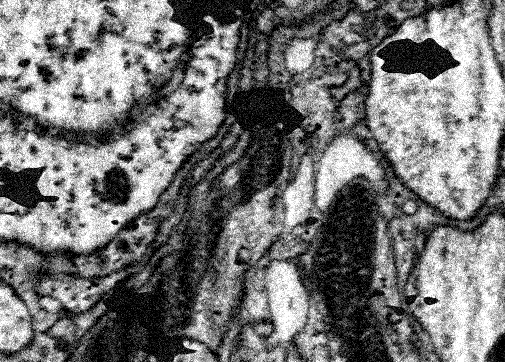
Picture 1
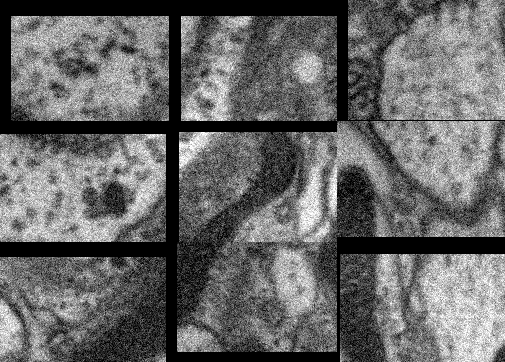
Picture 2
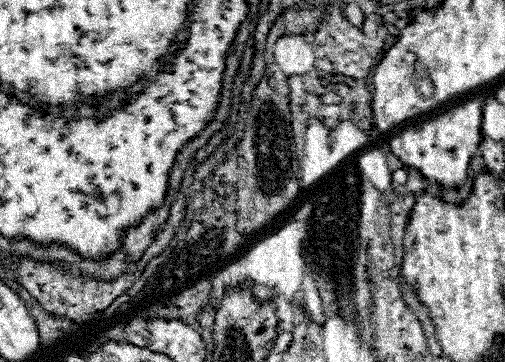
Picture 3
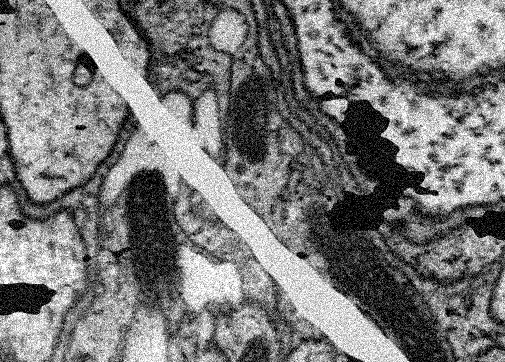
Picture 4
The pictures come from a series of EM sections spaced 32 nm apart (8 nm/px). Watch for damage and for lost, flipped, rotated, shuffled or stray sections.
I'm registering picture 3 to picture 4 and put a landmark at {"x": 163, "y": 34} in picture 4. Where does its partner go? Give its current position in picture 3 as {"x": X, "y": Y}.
{"x": 356, "y": 55}

